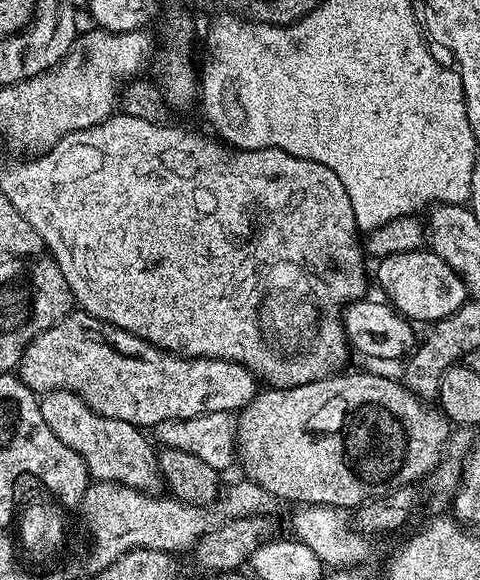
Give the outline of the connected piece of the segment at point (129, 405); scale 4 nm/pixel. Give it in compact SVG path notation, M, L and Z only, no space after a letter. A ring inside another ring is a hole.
M82 310L71 311L64 320L37 334L23 351L17 375L24 386L36 394L56 392L59 388L76 392L97 414L129 422L144 430L154 429L155 425L166 420L197 418L210 412L238 413L261 388L257 377L237 362L177 356Z

